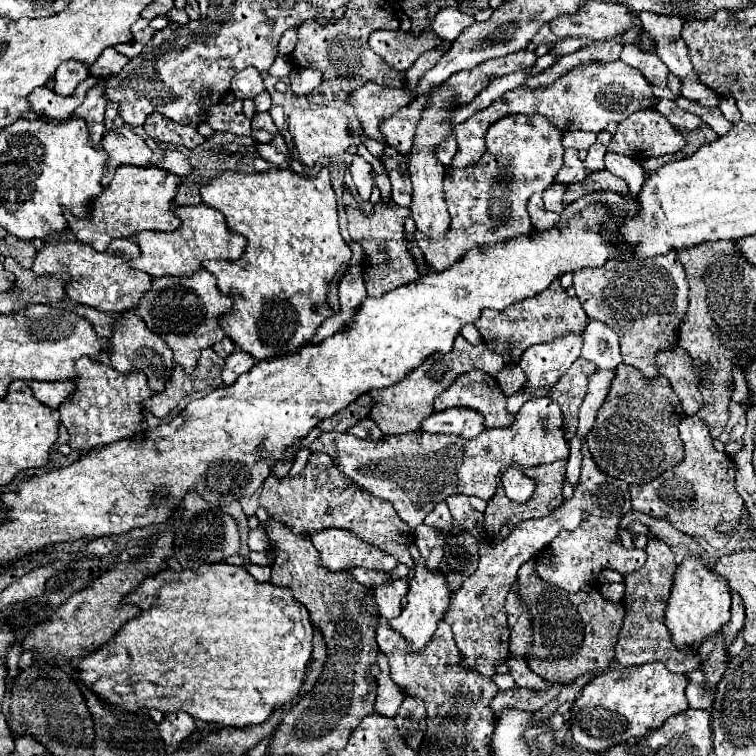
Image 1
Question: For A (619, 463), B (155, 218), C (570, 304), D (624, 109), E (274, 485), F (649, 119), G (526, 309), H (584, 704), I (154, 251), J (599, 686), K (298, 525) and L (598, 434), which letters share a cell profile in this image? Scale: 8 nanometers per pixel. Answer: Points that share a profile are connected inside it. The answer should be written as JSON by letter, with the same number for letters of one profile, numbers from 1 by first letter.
{"A":1,"B":2,"C":3,"D":4,"E":5,"F":6,"G":3,"H":7,"I":8,"J":7,"K":5,"L":1}

